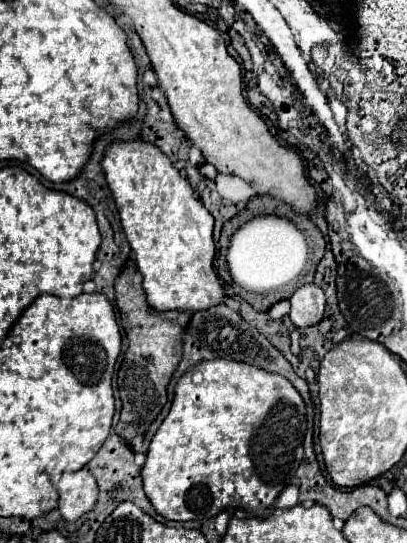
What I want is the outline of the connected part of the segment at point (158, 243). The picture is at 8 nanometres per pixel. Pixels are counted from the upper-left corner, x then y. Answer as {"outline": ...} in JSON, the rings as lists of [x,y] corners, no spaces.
{"outline":[[[142,139],[108,143],[100,165],[116,201],[126,239],[136,253],[148,303],[158,311],[196,311],[222,303],[226,293],[212,267],[216,253],[212,239],[214,217],[194,197],[188,179],[174,169],[172,161],[154,143]]]}

